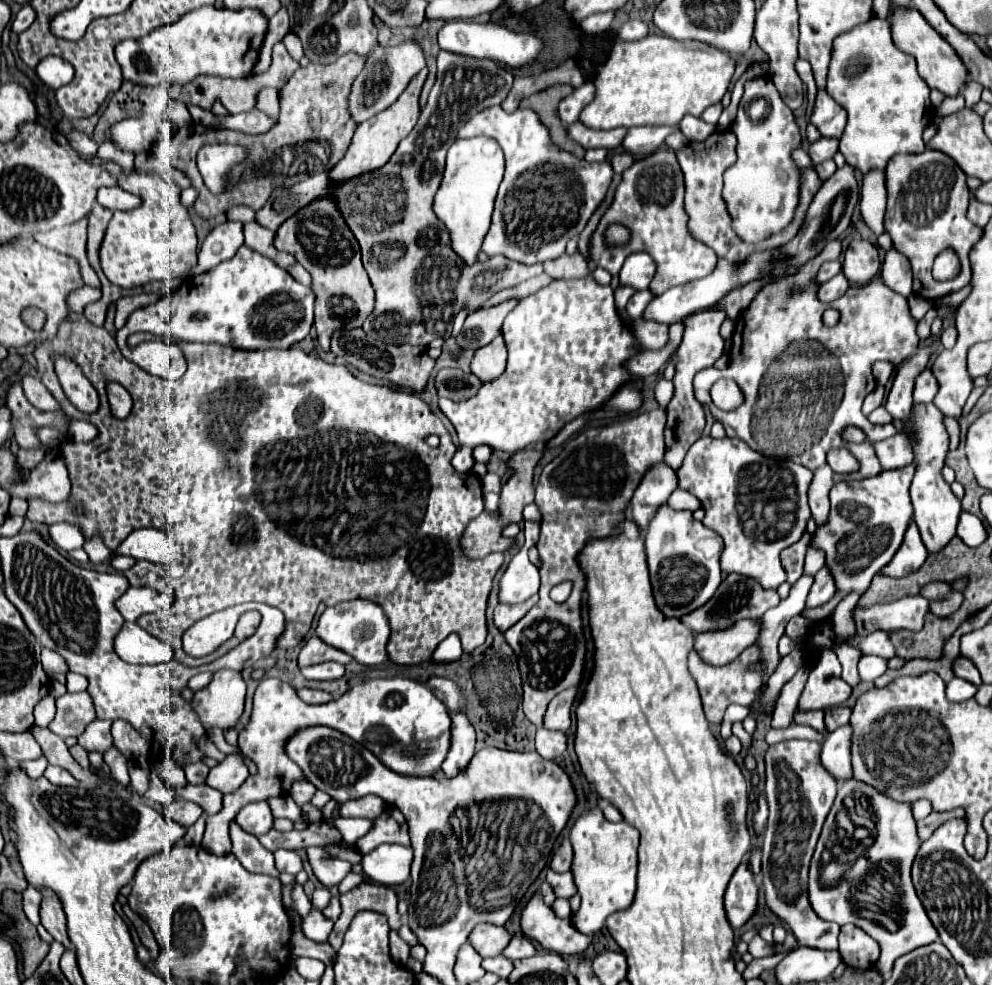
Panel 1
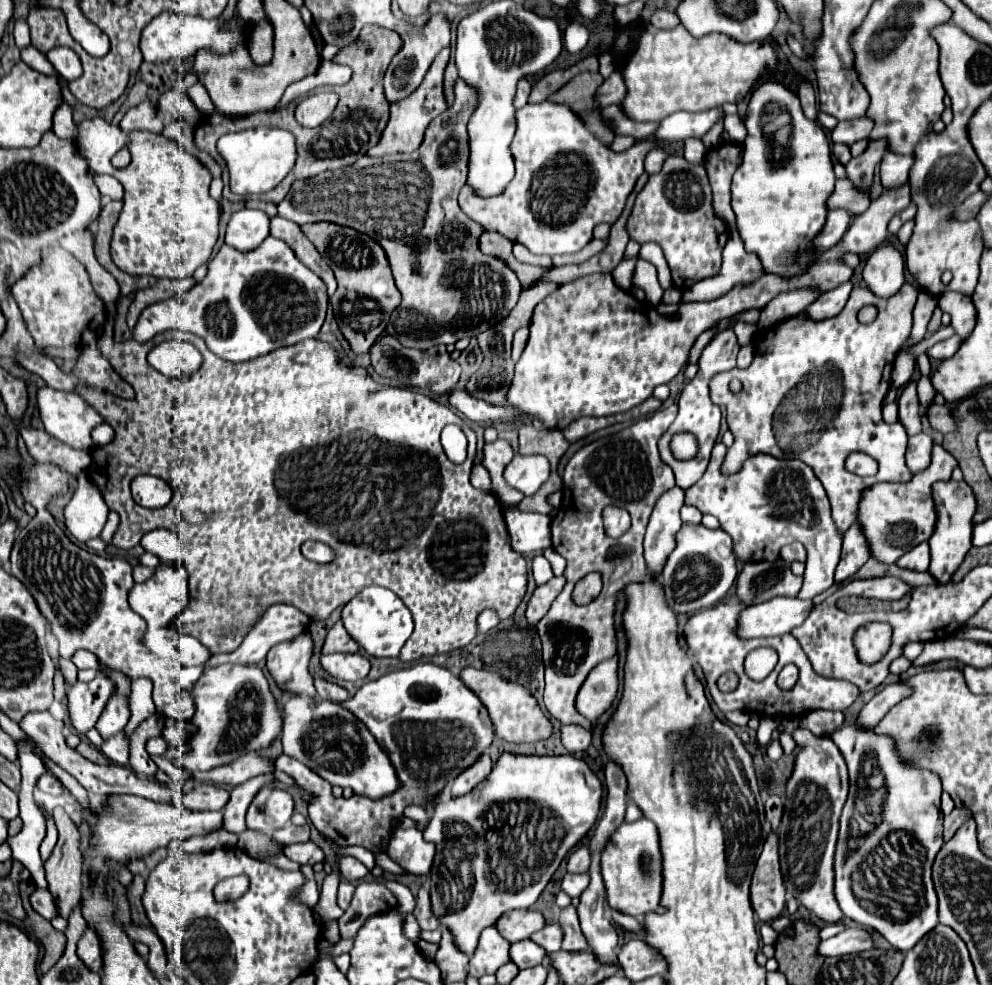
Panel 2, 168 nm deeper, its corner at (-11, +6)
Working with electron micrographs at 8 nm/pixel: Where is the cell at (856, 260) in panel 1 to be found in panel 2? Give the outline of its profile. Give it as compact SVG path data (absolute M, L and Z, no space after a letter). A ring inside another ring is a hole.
M882 244L872 250L862 268L862 278L868 288L882 298L890 298L904 284L904 258L902 254L890 246Z

